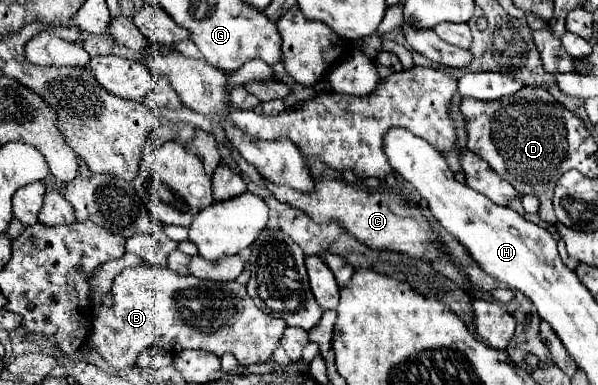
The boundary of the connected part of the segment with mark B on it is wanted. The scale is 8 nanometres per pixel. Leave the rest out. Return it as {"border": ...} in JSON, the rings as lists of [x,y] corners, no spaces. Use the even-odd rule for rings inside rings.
{"border":[[[140,263],[136,267],[126,267],[122,273],[118,273],[110,293],[114,305],[110,309],[102,307],[102,311],[96,315],[92,341],[96,343],[96,351],[114,369],[134,367],[136,355],[140,355],[144,349],[152,345],[160,345],[168,353],[180,353],[184,349],[202,349],[218,357],[222,357],[224,353],[232,353],[242,365],[264,363],[280,347],[280,337],[286,331],[286,323],[280,317],[272,317],[258,309],[246,293],[246,287],[236,281],[202,281],[194,275],[178,275],[168,267],[152,267]]]}

